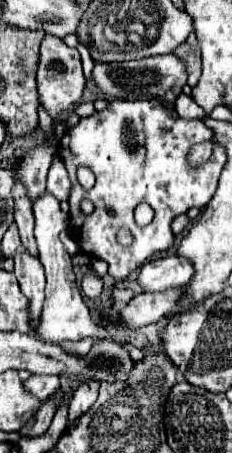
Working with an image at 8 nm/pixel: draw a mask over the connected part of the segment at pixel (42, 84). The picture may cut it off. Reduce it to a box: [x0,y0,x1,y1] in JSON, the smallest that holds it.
[37,35,85,117]

